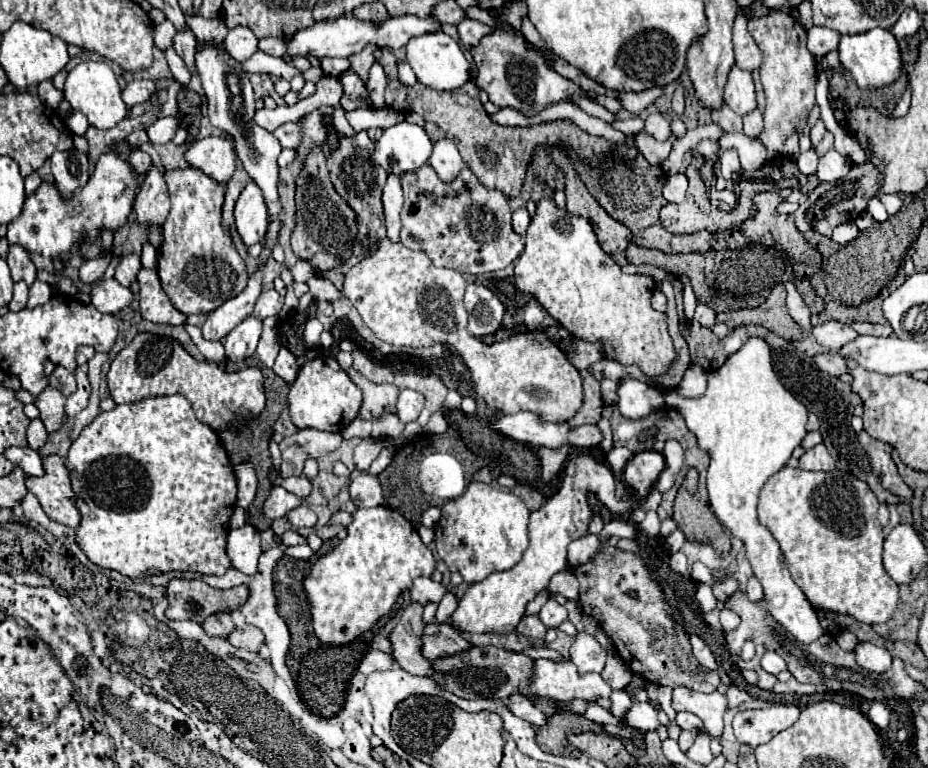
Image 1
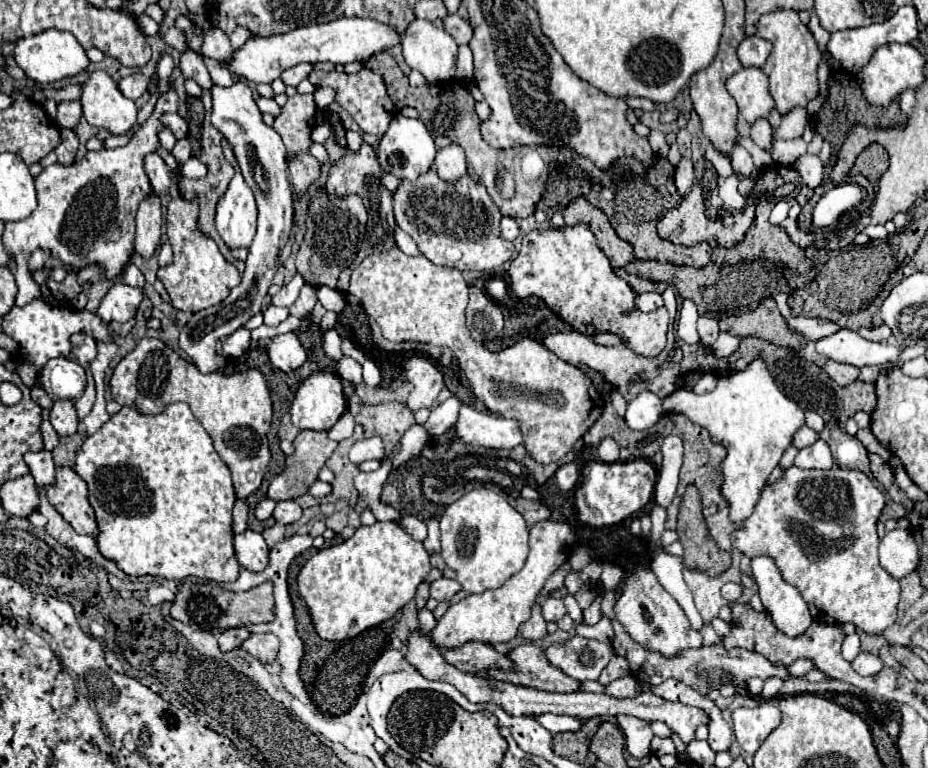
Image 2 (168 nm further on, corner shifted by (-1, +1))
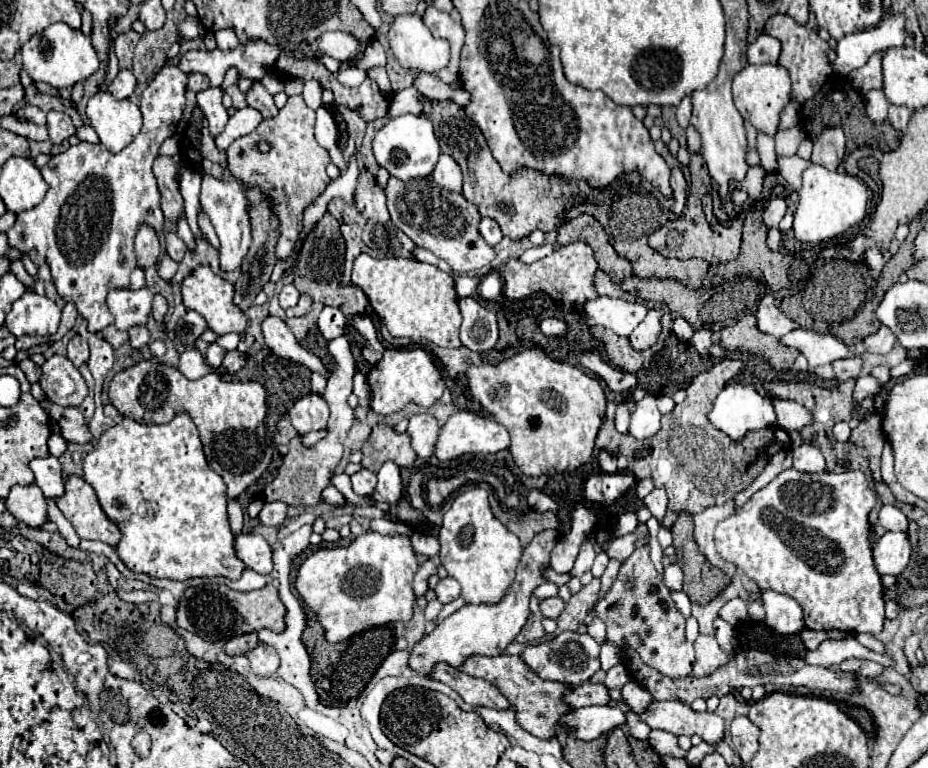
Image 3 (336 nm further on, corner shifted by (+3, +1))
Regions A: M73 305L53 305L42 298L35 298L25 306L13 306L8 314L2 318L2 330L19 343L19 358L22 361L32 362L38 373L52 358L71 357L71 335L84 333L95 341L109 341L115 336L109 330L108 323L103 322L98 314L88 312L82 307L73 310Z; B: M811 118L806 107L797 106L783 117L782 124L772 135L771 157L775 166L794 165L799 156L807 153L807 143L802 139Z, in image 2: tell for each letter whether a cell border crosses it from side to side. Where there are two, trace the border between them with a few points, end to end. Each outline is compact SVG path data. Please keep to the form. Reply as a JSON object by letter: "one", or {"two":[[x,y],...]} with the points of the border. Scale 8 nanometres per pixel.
{"A":"one","B":{"two":[[801,138],[778,138],[772,141]]}}

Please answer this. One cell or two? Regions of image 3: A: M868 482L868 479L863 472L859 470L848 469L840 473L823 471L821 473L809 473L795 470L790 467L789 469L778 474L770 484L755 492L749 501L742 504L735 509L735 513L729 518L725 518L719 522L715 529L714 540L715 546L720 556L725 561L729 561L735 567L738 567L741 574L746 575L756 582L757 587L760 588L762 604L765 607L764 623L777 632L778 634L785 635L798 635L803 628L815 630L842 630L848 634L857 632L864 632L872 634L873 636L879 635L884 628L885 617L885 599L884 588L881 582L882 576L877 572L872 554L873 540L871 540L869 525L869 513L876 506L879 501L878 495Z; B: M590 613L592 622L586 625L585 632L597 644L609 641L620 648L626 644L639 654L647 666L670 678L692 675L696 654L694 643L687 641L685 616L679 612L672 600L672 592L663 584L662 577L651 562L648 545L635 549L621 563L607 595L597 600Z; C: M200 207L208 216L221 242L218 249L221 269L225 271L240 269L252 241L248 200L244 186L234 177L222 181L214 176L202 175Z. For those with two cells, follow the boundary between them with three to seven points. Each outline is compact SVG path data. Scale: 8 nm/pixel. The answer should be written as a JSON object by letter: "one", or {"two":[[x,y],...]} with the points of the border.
{"A":{"two":[[760,590],[769,588],[790,595],[800,606],[803,622],[806,627]]},"B":{"two":[[595,606],[596,615],[605,624],[607,641]]},"C":"one"}

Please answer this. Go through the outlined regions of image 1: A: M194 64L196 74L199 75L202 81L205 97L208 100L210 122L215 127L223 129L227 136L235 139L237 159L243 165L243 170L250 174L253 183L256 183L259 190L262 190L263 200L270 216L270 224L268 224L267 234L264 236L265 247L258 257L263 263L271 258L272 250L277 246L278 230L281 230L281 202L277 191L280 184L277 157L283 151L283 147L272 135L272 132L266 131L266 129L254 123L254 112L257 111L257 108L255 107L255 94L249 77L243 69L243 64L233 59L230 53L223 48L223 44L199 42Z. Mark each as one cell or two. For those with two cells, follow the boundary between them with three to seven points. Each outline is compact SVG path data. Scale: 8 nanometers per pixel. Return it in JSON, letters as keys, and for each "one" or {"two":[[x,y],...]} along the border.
{"A":"one"}

